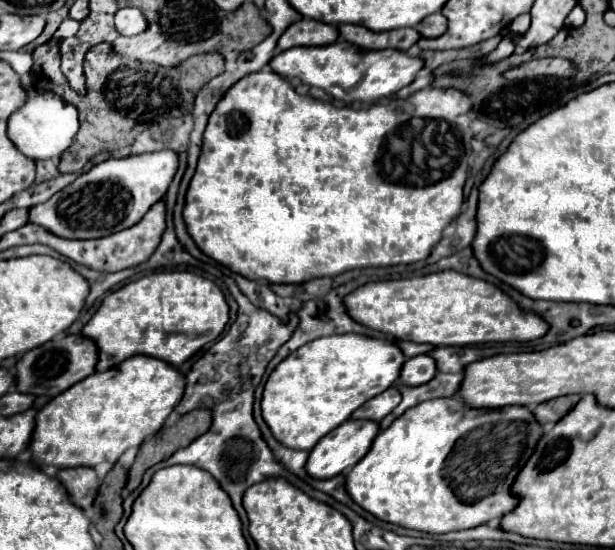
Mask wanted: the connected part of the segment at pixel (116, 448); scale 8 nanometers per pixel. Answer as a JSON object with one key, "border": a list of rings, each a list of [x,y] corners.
{"border":[[[132,357],[132,361],[124,361],[124,365],[116,369],[94,373],[92,377],[86,377],[84,381],[72,385],[72,389],[66,389],[64,393],[48,401],[36,413],[36,427],[30,441],[32,463],[36,467],[54,465],[58,469],[96,467],[104,461],[116,463],[128,447],[140,447],[146,437],[154,435],[162,427],[164,419],[172,413],[182,393],[184,377],[176,369],[168,369],[168,365],[152,361],[152,357]]]}

